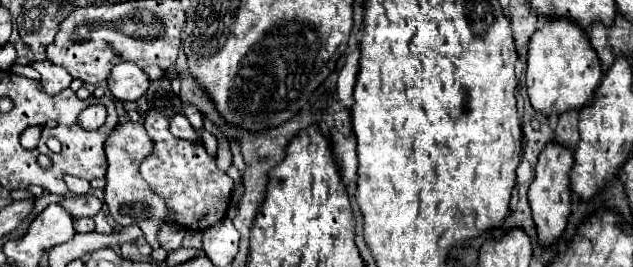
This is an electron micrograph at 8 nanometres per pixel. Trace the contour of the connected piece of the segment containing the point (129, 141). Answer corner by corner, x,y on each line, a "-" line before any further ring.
127,121
123,125
117,125
115,131
107,139
107,185
105,185
105,203
109,207
109,213
119,225
137,225
141,227
147,243
157,249
157,231
167,221
167,205
161,195
153,193
139,175
139,165
143,159
147,159
153,153
153,141
149,139
143,123

